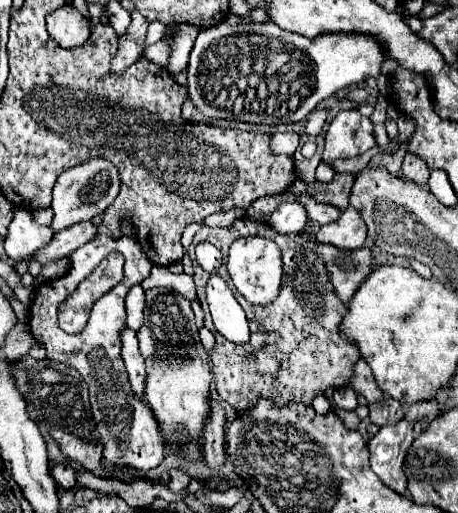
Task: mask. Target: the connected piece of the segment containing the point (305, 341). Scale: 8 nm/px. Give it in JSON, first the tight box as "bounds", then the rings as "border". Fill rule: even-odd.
{"bounds":[188,218,360,412],"border":[[[239,218],[229,228],[202,226],[196,232],[194,242],[192,242],[194,246],[200,242],[208,242],[221,248],[224,258],[216,274],[226,280],[226,284],[230,286],[230,290],[248,316],[250,340],[240,346],[222,338],[212,326],[212,318],[210,318],[208,304],[206,304],[206,282],[211,274],[204,272],[198,266],[196,256],[194,256],[194,246],[188,248],[188,254],[194,264],[194,284],[196,284],[198,300],[202,304],[202,310],[206,312],[206,328],[216,336],[216,346],[210,350],[214,384],[222,400],[226,400],[238,412],[246,410],[252,402],[256,402],[258,396],[272,398],[278,406],[288,404],[288,402],[302,402],[308,406],[318,394],[324,394],[328,386],[334,386],[334,388],[346,386],[352,376],[352,366],[356,358],[360,358],[356,346],[338,332],[338,324],[346,314],[346,306],[332,292],[332,284],[328,282],[326,268],[314,256],[316,232],[318,232],[316,224],[312,224],[310,240],[306,238],[306,234],[274,234],[272,232],[272,238],[278,242],[282,250],[284,278],[282,278],[280,296],[270,306],[252,306],[244,298],[240,298],[226,266],[232,242],[242,236],[257,235],[256,224],[249,223],[245,218]],[[320,296],[328,296],[328,300],[322,306],[310,302],[310,300],[322,300]]]}

